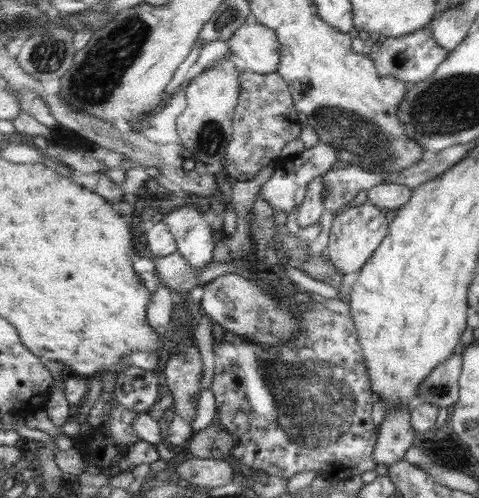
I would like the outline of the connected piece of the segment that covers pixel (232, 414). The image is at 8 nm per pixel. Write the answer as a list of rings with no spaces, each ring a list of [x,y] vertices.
[[[325,307],[313,308],[308,312],[293,312],[299,313],[299,336],[295,338],[295,340],[291,340],[291,342],[285,342],[283,346],[275,346],[275,348],[263,348],[261,344],[251,344],[251,342],[247,342],[247,340],[243,340],[243,338],[235,336],[233,332],[229,332],[229,330],[224,330],[224,338],[221,338],[219,341],[214,341],[213,344],[213,353],[215,356],[214,363],[214,377],[211,383],[211,390],[215,397],[215,405],[216,405],[216,414],[214,421],[218,423],[222,428],[225,428],[231,434],[237,437],[237,444],[235,444],[234,449],[232,450],[233,458],[239,460],[239,462],[243,463],[246,467],[253,467],[256,469],[261,469],[267,471],[270,475],[280,476],[281,478],[293,478],[293,476],[297,476],[297,474],[301,474],[301,472],[317,472],[319,477],[323,477],[324,479],[343,481],[344,478],[338,478],[339,474],[343,474],[343,472],[347,472],[347,476],[357,476],[357,474],[365,474],[365,472],[373,472],[375,468],[377,468],[376,460],[373,458],[373,453],[380,435],[379,425],[375,425],[375,420],[373,420],[373,404],[375,404],[375,400],[377,400],[377,395],[373,392],[372,382],[369,378],[368,365],[365,364],[365,356],[363,352],[363,348],[361,348],[361,342],[359,340],[359,334],[357,330],[357,326],[355,326],[355,321],[353,317],[350,315],[342,315],[337,312],[332,312]]]

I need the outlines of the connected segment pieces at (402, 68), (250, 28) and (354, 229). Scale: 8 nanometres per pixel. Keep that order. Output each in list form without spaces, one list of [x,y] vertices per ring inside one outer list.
[[[427,28],[413,35],[386,38],[376,54],[375,62],[382,76],[393,76],[410,84],[429,81],[436,74],[437,68],[448,60],[449,54],[436,42],[431,28]]]
[[[263,24],[241,26],[230,39],[232,60],[243,70],[258,74],[279,73],[282,64],[282,45],[277,32]]]
[[[371,202],[359,203],[359,206],[349,207],[339,213],[335,212],[326,246],[328,256],[335,263],[335,267],[348,277],[354,278],[389,234],[391,221],[391,213]]]

